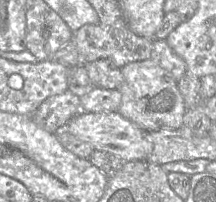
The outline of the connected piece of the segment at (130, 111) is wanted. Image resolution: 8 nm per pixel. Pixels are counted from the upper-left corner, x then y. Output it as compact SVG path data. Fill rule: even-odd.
M154 60L134 61L121 67L123 81L118 89L121 103L117 112L137 124L145 131L177 129L183 124L187 111L178 82Z

